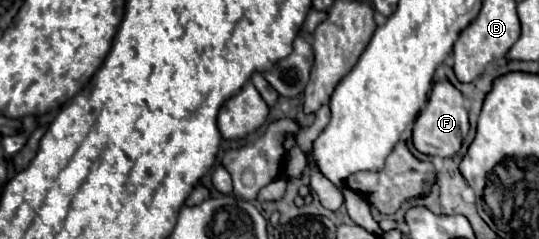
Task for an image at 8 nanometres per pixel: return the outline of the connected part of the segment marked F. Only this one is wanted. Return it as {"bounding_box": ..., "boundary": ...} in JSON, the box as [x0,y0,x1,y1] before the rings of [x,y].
{"bounding_box":[412,81,468,157],"boundary":[[[436,81],[428,105],[424,107],[422,115],[418,115],[414,127],[412,127],[412,143],[414,147],[424,153],[424,155],[438,155],[438,157],[454,157],[460,147],[464,137],[468,135],[468,111],[462,93],[450,83],[450,81]]]}

